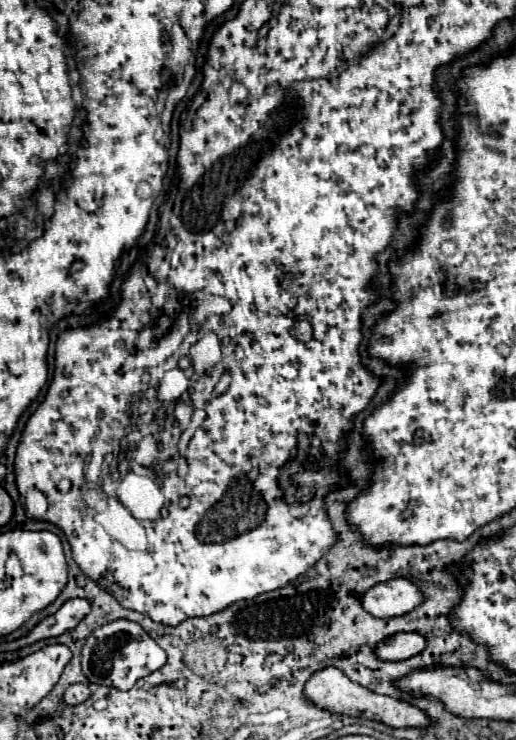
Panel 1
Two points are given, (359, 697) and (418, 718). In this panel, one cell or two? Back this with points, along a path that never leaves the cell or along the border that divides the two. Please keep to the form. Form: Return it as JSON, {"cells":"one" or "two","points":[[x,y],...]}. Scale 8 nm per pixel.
{"cells":"one","points":[[415,717]]}

